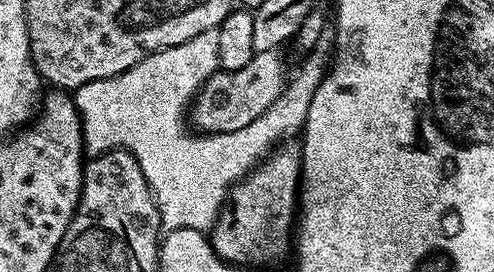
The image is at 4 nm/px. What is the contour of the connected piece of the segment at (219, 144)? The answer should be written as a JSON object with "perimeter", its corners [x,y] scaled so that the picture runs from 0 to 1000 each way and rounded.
{"perimeter":[[[435,110],[411,118],[360,169],[332,176],[326,191],[302,191],[289,221],[281,221],[271,246],[255,254],[247,272],[213,294],[174,301],[174,316],[152,327],[154,401],[162,412],[162,452],[170,463],[172,548],[186,566],[225,559],[231,544],[269,559],[296,658],[316,662],[316,647],[324,647],[324,662],[340,662],[340,706],[332,706],[332,739],[322,750],[324,765],[334,750],[381,750],[381,779],[389,779],[385,798],[423,794],[435,809],[445,790],[449,754],[472,680],[492,662],[530,581],[540,577],[561,540],[563,522],[583,507],[573,500],[587,496],[597,471],[599,482],[613,474],[628,375],[644,316],[656,298],[674,206],[674,151],[644,151],[640,180],[617,213],[615,254],[593,294],[589,283],[581,298],[575,342],[551,379],[551,404],[514,434],[506,463],[490,463],[490,478],[472,485],[391,493],[387,482],[372,485],[377,415],[409,313],[445,250],[441,125]]]}

